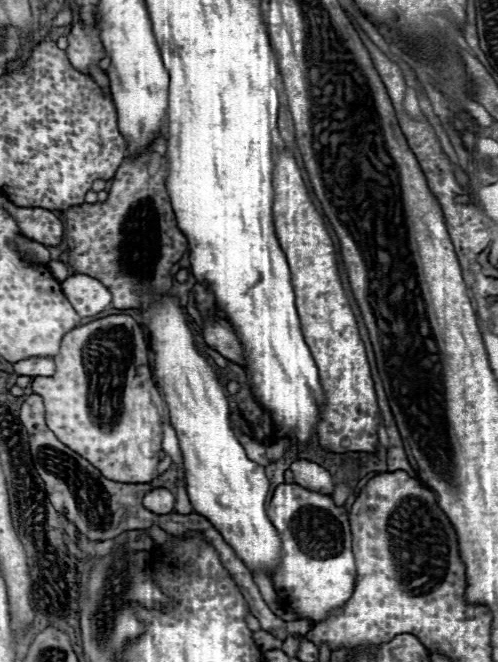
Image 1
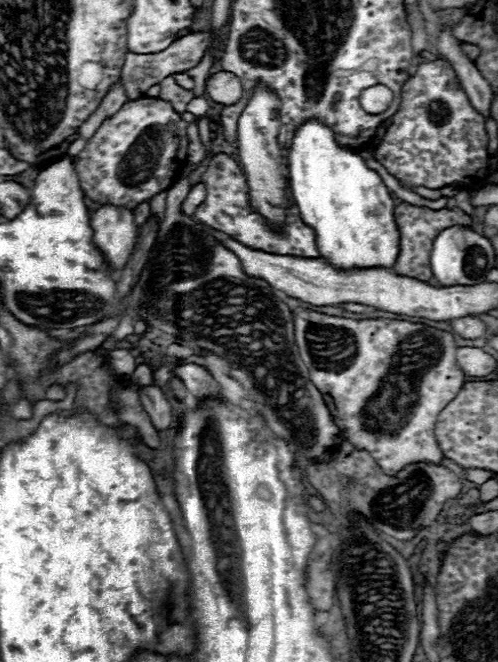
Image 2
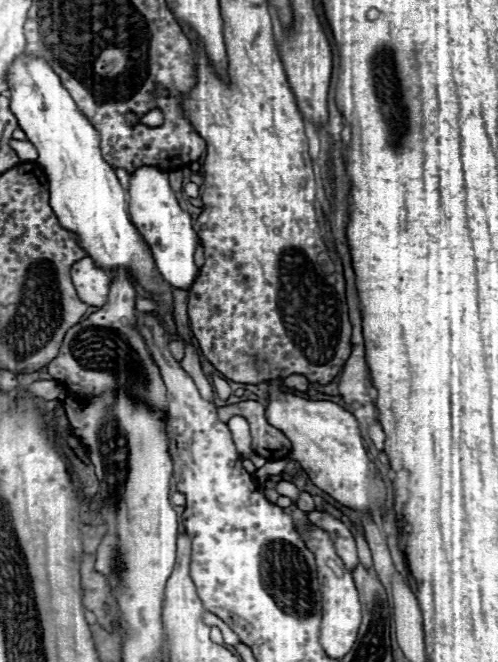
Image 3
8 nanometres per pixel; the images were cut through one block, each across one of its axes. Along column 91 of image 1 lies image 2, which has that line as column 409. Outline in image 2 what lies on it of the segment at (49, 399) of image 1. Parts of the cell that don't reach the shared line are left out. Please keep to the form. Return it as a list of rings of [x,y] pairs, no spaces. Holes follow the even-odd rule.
[[[298,308],[294,312],[294,340],[302,362],[310,370],[312,384],[334,408],[334,422],[354,448],[368,450],[386,474],[396,474],[406,464],[418,460],[442,462],[444,456],[434,434],[438,414],[450,400],[454,400],[466,382],[464,374],[454,364],[454,352],[458,346],[450,332],[404,320],[350,320]]]

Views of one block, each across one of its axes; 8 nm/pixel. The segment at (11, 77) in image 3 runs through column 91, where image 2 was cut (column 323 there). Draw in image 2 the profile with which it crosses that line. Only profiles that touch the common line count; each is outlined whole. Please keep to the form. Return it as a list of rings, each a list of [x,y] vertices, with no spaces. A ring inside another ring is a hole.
[[[312,118],[300,124],[286,152],[292,198],[302,220],[314,228],[318,252],[338,268],[390,268],[400,252],[394,202],[382,178],[352,150],[340,146],[330,126]]]

